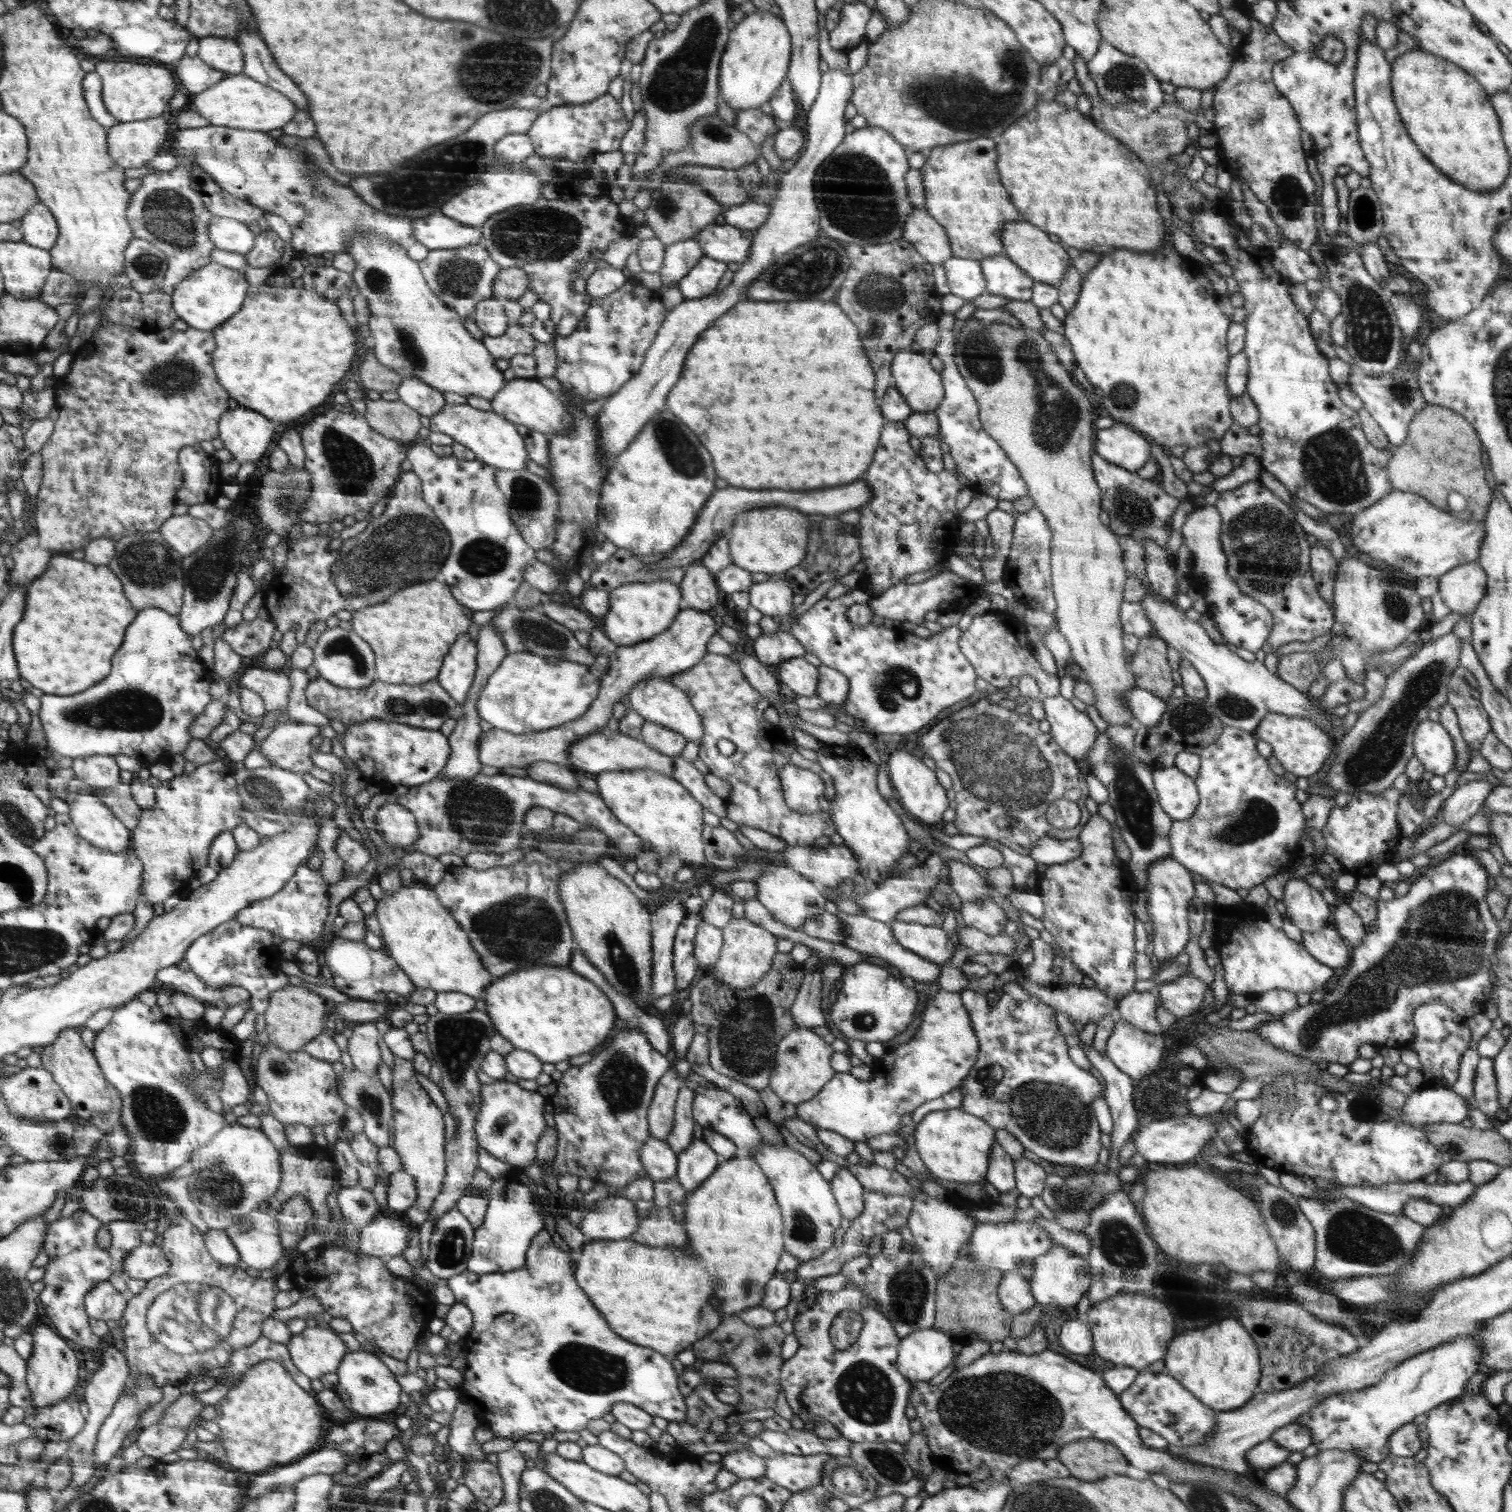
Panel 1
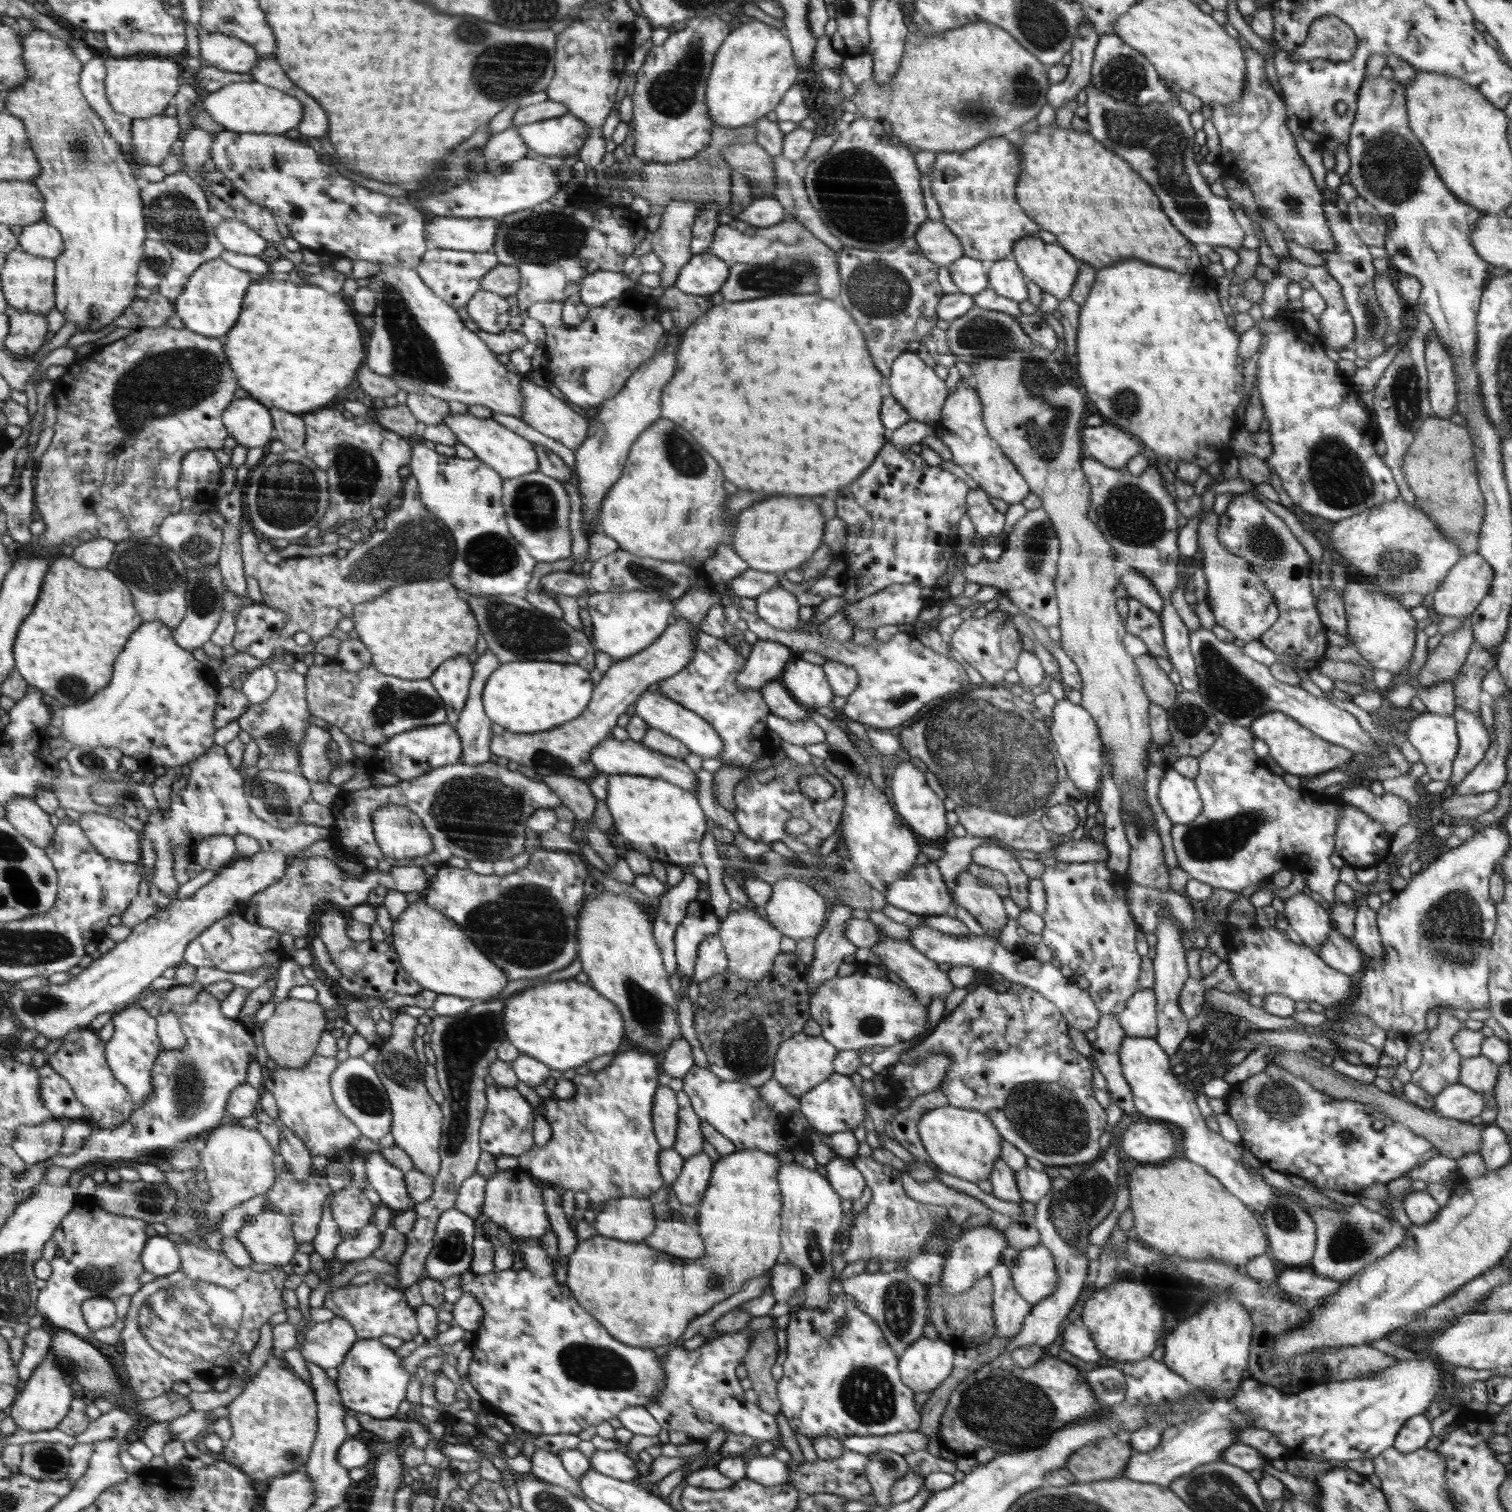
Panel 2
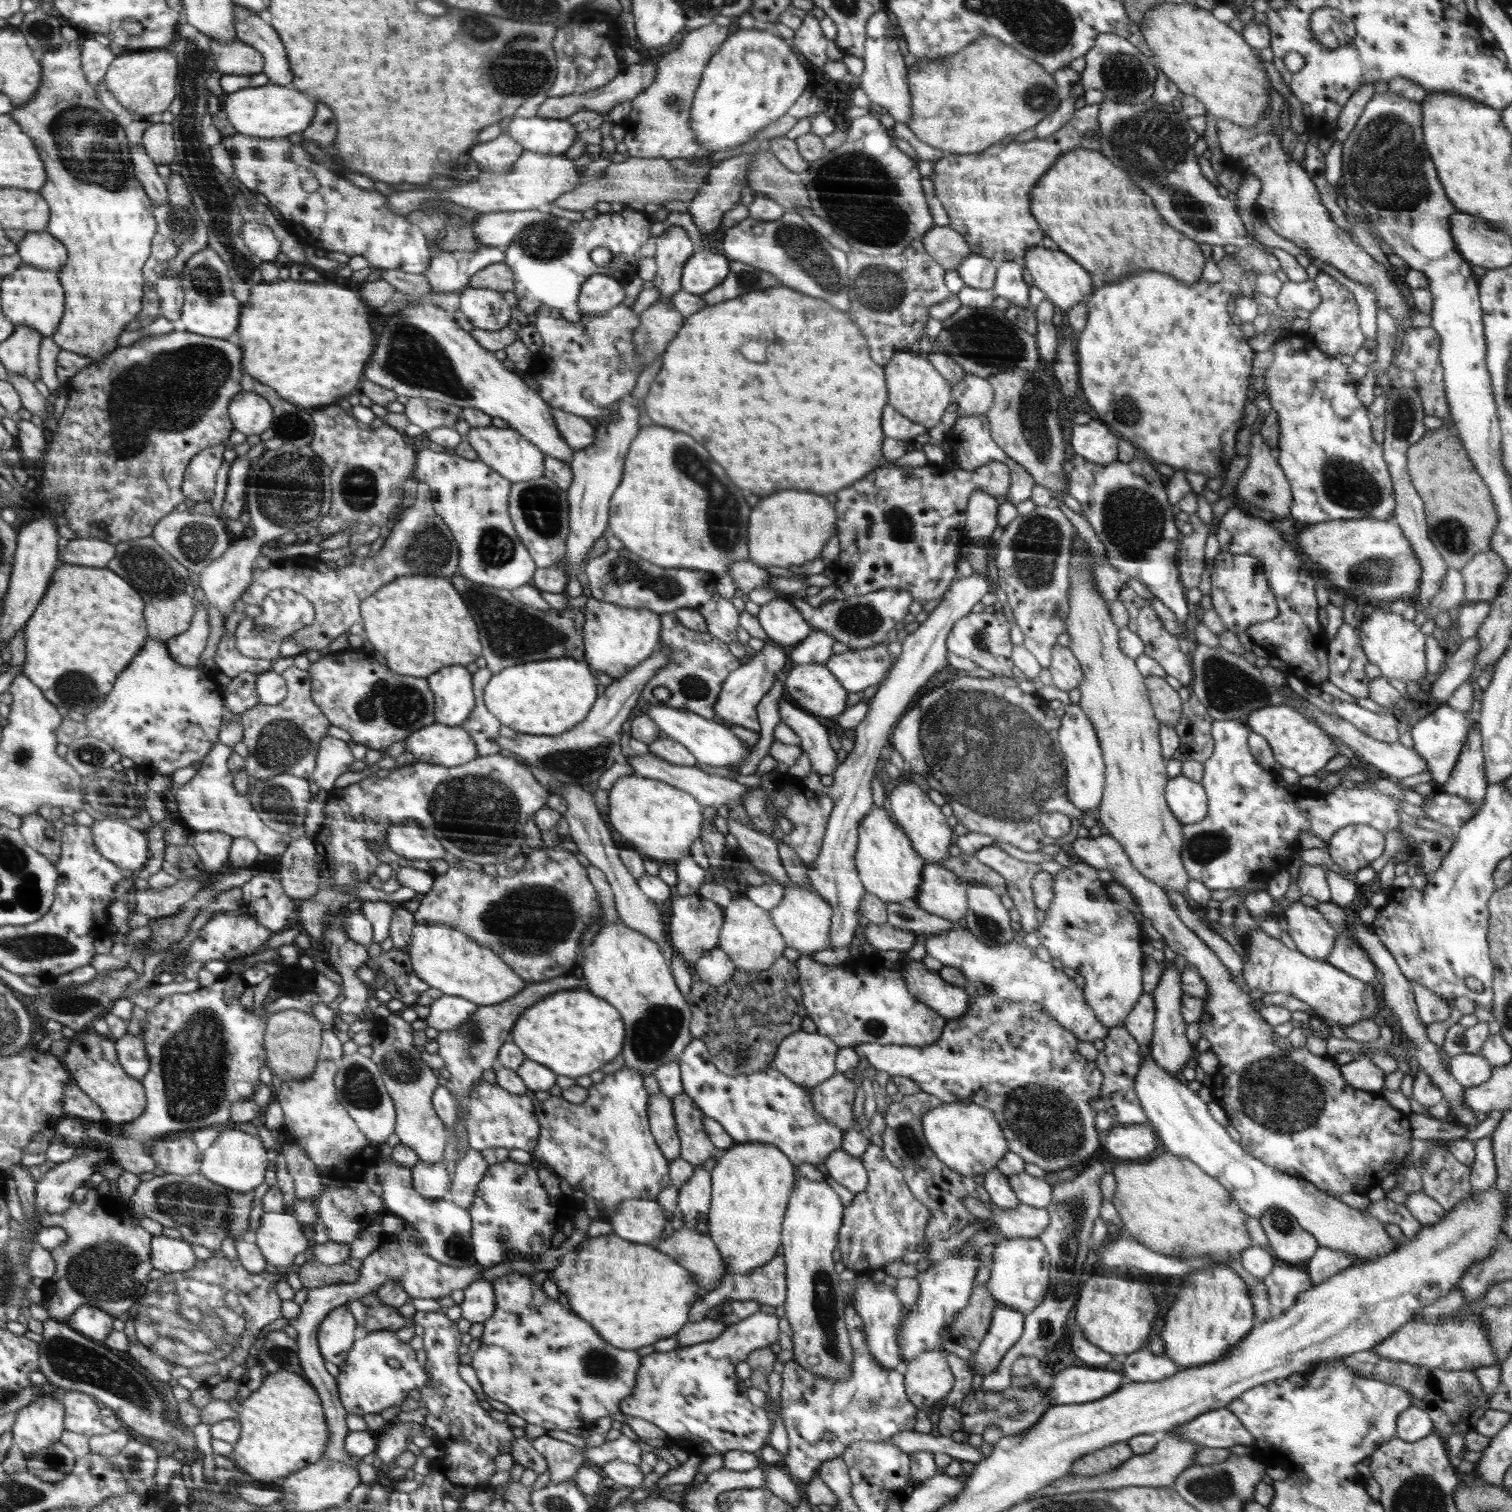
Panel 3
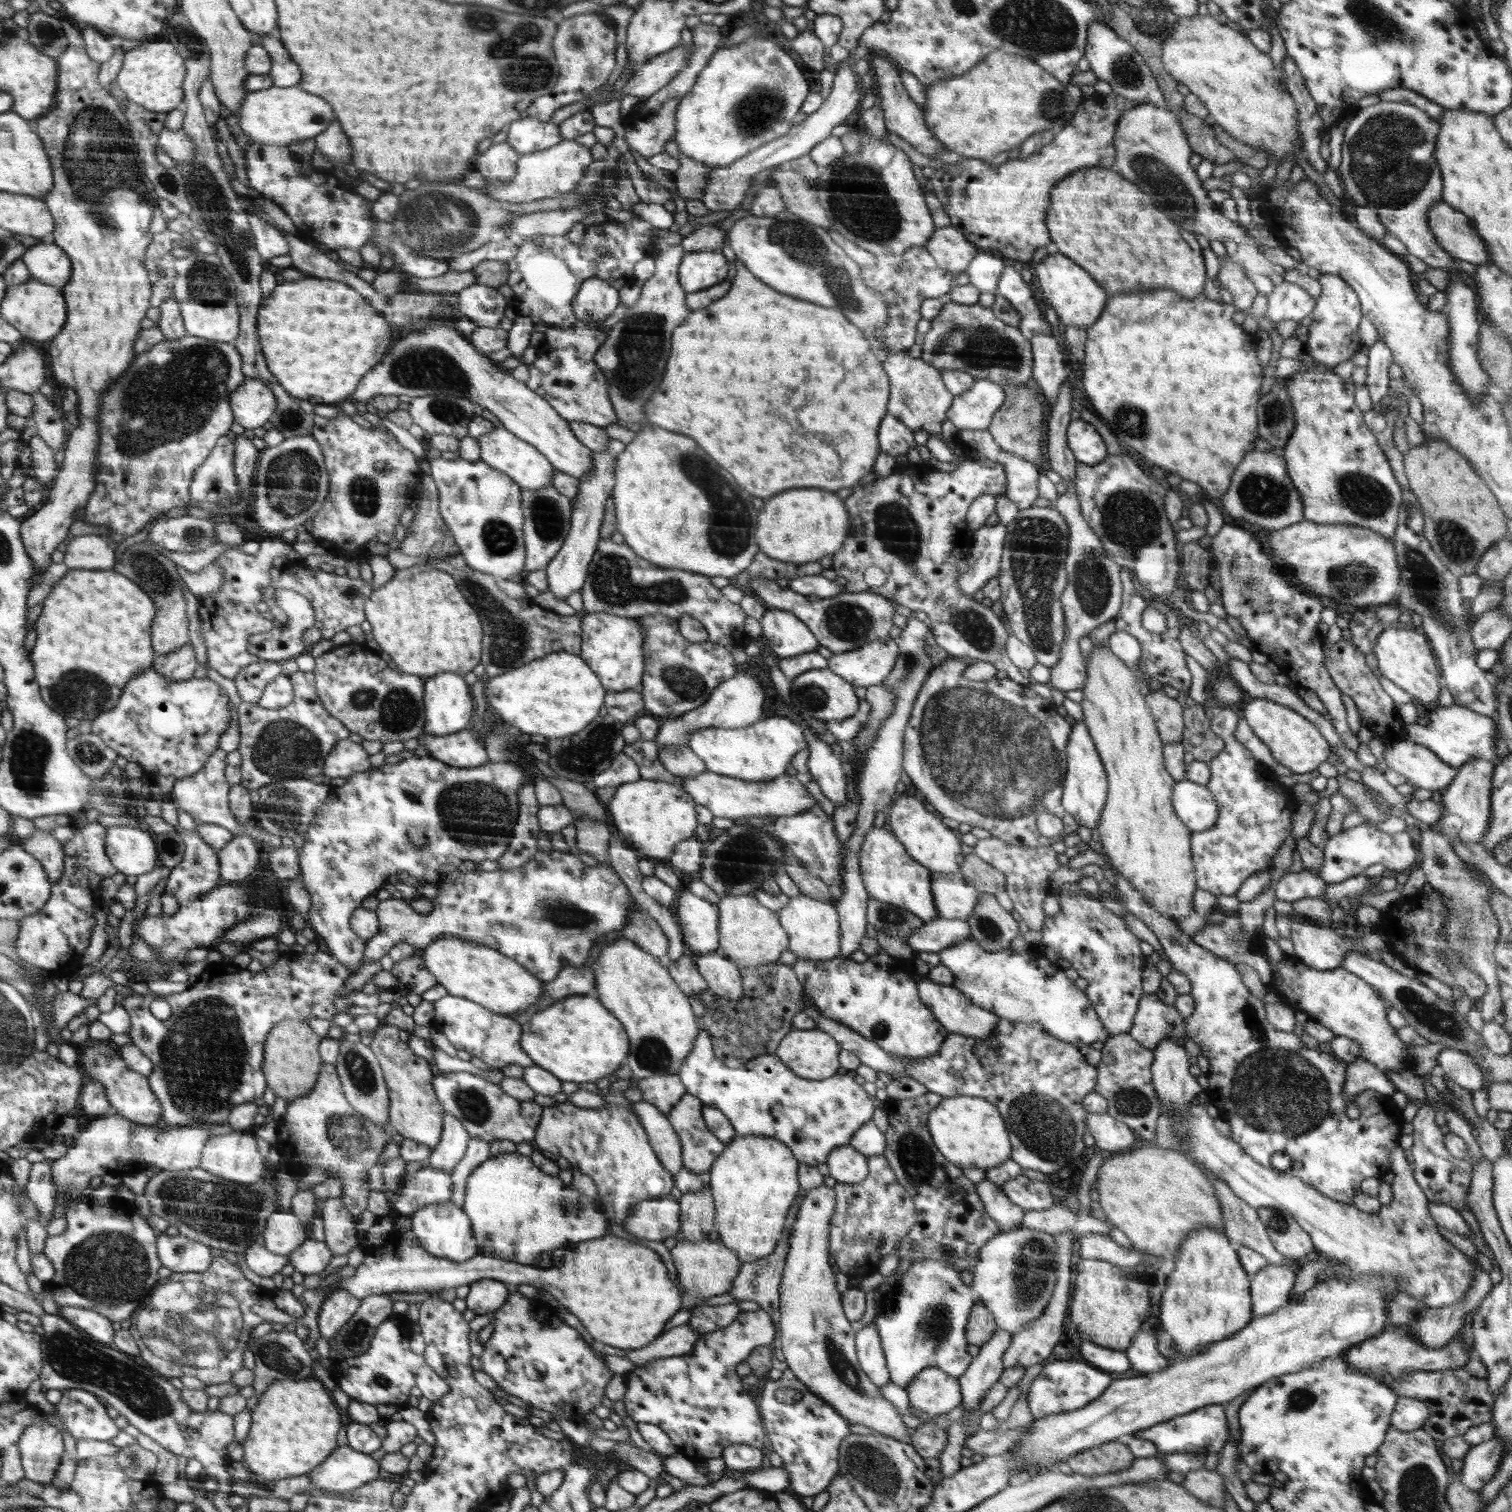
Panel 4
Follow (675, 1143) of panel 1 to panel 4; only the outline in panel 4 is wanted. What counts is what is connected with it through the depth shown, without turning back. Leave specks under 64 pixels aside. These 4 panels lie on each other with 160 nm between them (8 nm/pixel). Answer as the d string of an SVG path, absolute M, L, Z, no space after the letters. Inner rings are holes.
M687 1092L667 1114L681 1139L684 1167L698 1174L710 1171L725 1150L724 1143L702 1120L702 1103Z

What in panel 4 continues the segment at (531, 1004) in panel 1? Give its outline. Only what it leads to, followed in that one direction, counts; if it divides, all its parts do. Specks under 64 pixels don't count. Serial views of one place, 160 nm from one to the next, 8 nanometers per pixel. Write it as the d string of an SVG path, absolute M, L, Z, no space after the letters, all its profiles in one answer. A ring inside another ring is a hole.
M593 993L572 995L522 1021L521 1047L536 1065L564 1082L595 1082L618 1070L629 1054L624 1025Z

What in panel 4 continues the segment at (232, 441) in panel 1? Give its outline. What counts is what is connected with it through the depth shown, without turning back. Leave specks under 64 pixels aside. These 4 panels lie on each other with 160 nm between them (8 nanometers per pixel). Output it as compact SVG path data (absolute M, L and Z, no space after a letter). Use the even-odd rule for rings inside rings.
M246 377L246 388L234 392L234 418L245 429L266 424L276 408L276 397L266 384Z

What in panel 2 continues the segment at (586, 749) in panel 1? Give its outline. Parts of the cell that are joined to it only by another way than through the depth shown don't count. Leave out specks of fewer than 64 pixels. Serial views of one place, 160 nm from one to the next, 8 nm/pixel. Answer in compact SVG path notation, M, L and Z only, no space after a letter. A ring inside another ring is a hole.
M614 738L606 740L606 743L601 743L597 748L594 748L590 756L590 762L597 768L598 773L658 777L659 779L670 781L672 784L676 784L693 794L697 784L699 784L697 773L690 769L682 759L665 756L664 753L656 752L631 739L625 742L618 742Z

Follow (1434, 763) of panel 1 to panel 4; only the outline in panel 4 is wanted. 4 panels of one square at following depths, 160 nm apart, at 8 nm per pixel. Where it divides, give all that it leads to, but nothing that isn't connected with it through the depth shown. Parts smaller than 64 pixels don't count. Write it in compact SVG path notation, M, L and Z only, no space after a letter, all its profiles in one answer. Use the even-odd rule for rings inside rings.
M1456 704L1448 708L1439 707L1436 711L1429 712L1426 717L1429 720L1428 725L1421 726L1415 723L1404 726L1404 739L1428 748L1444 764L1457 769L1475 759L1490 761L1495 766L1498 764L1498 758L1494 752L1496 736L1494 736L1495 728L1492 717Z

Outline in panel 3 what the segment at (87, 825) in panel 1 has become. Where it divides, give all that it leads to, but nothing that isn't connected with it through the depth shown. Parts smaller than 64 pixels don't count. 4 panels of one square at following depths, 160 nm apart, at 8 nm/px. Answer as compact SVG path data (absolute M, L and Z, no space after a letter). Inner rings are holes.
M115 815L105 820L95 820L92 826L97 845L102 854L118 866L137 871L148 860L146 836L118 820Z

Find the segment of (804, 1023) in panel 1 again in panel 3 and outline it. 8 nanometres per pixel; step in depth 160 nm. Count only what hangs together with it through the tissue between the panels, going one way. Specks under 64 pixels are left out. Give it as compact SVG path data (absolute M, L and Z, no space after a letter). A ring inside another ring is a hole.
M974 572L968 577L955 580L938 606L919 624L915 632L902 642L902 652L891 666L890 675L872 697L871 711L865 721L855 729L854 749L833 772L833 782L824 786L817 772L802 777L804 785L817 792L826 792L835 801L833 814L829 817L824 846L816 862L809 867L812 890L829 901L833 907L832 930L829 932L830 948L849 948L855 930L860 926L856 911L865 893L864 885L855 867L855 854L859 839L858 828L873 805L871 780L879 768L880 755L888 751L895 725L906 712L906 707L930 677L947 665L947 646L950 631L958 619L968 616L984 594L988 594L990 583L982 574Z

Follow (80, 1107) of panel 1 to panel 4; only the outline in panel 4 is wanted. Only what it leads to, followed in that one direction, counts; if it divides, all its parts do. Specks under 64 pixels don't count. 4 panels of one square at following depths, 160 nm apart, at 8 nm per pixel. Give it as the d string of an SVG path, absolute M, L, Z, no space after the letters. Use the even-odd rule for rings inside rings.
M110 1041L102 1045L96 1042L85 1043L78 1049L79 1064L89 1077L89 1080L100 1081L109 1094L110 1102L114 1111L135 1123L156 1126L156 1122L162 1116L161 1101L158 1100L157 1093L153 1091L149 1083L149 1077L131 1069L122 1060L119 1048Z

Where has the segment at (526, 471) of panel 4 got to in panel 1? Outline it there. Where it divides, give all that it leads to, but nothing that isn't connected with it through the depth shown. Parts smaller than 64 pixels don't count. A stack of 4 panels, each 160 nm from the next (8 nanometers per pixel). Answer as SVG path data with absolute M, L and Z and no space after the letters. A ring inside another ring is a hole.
M446 403L446 406L437 415L430 417L429 429L451 436L456 442L469 448L476 455L476 459L494 465L497 469L520 470L526 468L529 453L519 426L494 411L478 410L472 408L468 403L460 405Z

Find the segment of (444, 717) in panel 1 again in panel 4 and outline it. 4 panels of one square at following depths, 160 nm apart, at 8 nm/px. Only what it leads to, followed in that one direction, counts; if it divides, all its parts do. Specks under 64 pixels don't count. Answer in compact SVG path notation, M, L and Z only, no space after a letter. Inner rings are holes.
M350 641L345 645L335 646L330 651L317 653L312 672L316 674L317 695L324 702L325 709L340 720L350 732L360 735L363 740L378 740L382 744L403 743L424 734L425 724L428 722L425 717L424 678L398 671L365 644Z

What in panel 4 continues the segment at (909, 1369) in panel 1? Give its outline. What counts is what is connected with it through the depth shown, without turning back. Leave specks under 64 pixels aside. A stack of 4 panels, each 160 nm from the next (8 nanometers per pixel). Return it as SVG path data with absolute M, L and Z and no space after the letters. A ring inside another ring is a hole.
M925 1368L917 1378L914 1379L906 1388L909 1400L913 1404L913 1408L917 1408L924 1413L925 1417L933 1417L934 1415L942 1415L948 1411L952 1411L961 1404L963 1394L961 1392L960 1380L957 1377L950 1376L940 1368Z

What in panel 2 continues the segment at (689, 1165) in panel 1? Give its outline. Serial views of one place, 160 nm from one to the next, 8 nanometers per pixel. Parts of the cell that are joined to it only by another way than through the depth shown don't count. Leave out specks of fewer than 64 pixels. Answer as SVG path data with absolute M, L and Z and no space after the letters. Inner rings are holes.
M704 1152L684 1160L682 1171L672 1184L674 1195L681 1205L698 1206L702 1203L715 1166L716 1162Z

